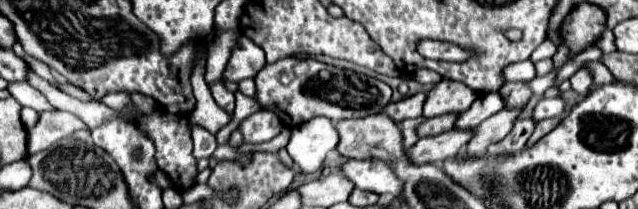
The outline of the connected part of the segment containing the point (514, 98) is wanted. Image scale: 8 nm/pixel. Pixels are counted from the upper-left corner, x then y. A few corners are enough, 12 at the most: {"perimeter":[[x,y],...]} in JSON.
{"perimeter":[[507,82],[501,88],[509,108],[519,108],[533,96],[527,82]]}

